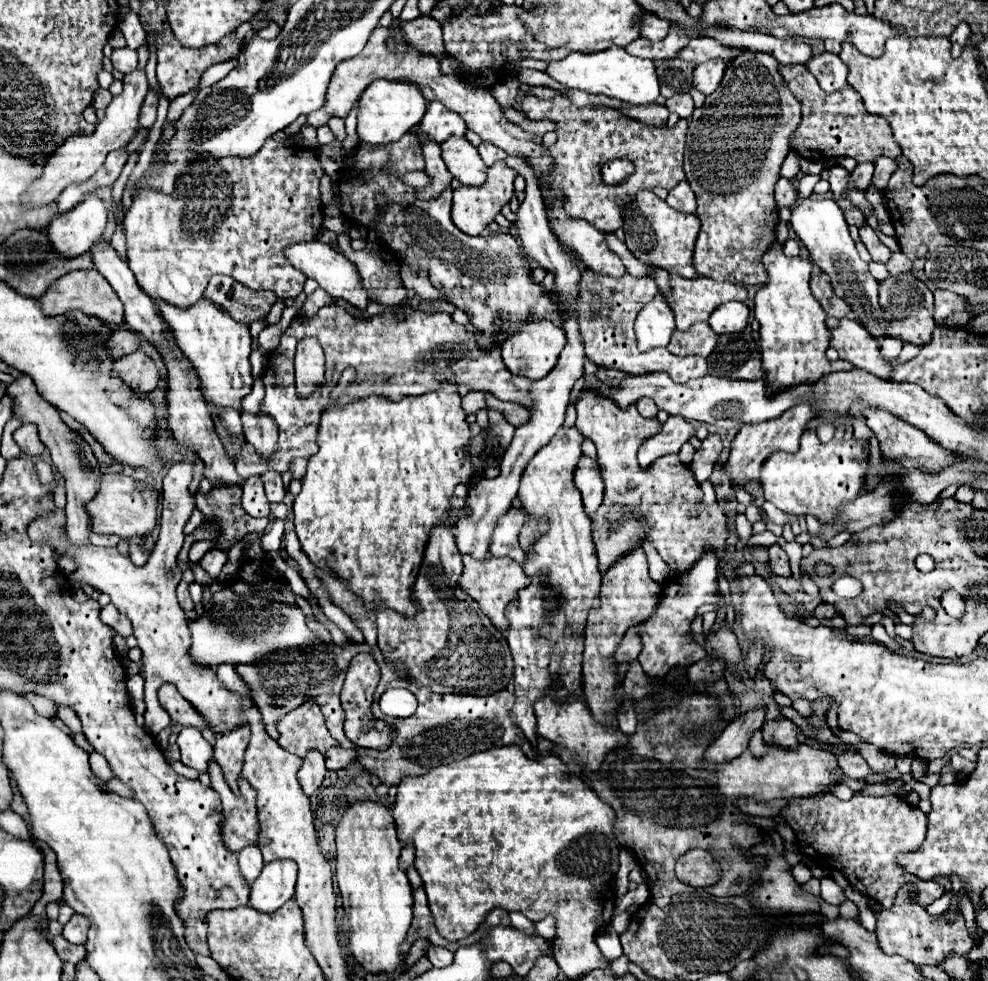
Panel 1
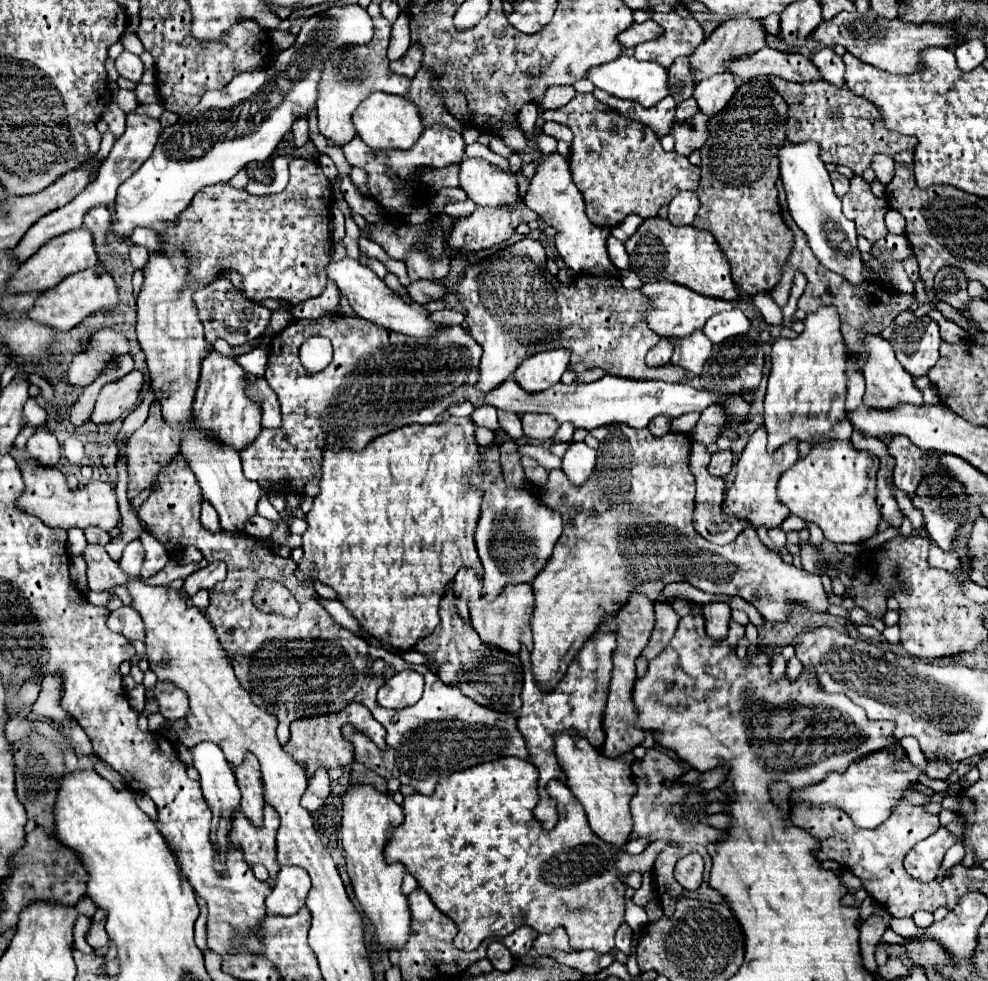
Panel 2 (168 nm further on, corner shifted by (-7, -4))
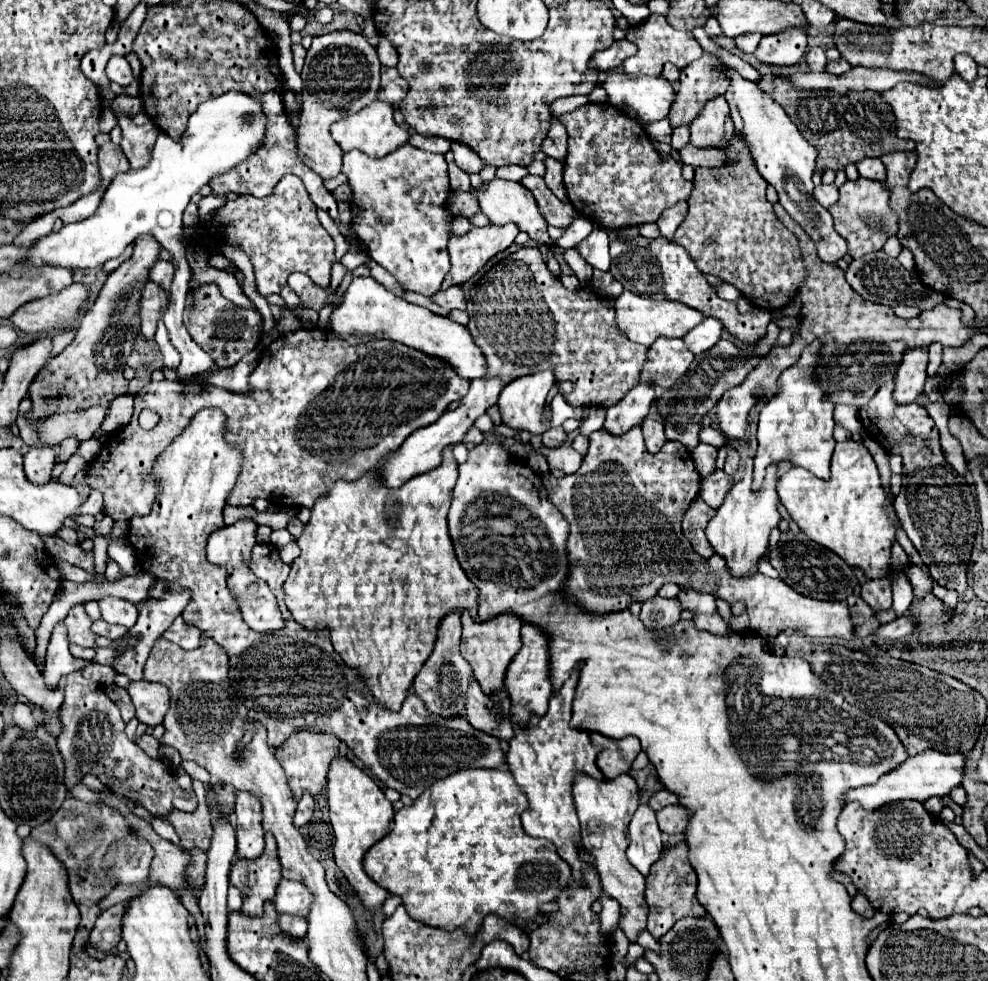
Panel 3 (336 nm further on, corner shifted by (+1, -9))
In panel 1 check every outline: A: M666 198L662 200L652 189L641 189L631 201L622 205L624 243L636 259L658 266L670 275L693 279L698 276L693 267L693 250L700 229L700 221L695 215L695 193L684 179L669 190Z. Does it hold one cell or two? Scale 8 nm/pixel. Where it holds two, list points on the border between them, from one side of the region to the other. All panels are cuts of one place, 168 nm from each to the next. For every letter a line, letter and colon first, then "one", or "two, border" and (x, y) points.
A: two, border (666, 200), (675, 210), (694, 213)

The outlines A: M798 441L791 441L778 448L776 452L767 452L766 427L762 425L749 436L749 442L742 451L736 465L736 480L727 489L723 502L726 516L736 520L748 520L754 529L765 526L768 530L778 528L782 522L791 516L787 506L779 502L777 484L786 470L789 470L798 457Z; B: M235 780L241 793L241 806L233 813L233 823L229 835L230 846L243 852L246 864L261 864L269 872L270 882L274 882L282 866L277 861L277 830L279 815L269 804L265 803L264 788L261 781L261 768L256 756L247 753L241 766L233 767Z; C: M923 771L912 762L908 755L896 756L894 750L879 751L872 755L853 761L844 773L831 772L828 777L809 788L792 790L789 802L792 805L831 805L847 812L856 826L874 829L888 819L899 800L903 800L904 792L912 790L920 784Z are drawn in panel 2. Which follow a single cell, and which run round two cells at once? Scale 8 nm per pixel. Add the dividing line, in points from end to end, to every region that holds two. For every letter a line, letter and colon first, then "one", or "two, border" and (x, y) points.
A: one
B: two, border (265, 803), (262, 811), (263, 820), (259, 827), (255, 827), (238, 810)
C: one

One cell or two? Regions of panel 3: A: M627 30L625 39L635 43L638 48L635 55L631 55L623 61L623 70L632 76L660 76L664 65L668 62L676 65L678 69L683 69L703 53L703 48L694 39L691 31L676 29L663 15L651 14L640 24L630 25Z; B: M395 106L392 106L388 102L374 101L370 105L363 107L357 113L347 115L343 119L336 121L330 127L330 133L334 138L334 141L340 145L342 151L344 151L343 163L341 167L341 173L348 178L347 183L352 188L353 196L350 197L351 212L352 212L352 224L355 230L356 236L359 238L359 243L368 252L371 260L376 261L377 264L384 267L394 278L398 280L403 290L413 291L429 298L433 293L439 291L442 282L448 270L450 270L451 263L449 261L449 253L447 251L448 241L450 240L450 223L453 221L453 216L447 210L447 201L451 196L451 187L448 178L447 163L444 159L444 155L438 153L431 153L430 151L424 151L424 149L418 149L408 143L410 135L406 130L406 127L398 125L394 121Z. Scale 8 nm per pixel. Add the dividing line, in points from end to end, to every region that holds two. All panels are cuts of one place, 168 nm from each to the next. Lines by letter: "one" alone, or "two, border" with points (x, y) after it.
A: one
B: two, border (407, 144), (402, 144), (393, 152), (380, 157), (370, 156), (355, 148), (345, 152)

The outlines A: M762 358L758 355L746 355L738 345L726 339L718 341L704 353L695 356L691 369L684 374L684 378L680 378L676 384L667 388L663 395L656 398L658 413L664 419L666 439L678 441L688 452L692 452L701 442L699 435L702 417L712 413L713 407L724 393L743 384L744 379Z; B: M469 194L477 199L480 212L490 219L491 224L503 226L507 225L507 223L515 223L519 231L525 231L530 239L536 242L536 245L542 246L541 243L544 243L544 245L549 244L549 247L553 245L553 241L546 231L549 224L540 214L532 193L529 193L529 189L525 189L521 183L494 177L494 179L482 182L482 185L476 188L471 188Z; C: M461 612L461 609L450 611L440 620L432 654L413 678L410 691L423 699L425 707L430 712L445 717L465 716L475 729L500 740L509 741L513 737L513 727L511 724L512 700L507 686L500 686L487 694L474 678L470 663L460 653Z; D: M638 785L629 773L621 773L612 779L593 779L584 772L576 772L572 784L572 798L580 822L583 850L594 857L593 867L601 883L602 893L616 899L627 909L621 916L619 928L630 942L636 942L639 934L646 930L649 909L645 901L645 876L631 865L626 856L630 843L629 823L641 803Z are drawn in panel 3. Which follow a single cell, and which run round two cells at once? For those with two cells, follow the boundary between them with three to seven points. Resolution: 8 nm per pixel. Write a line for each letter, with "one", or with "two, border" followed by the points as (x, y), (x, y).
A: one
B: one
C: two, border (473, 676), (468, 681), (464, 694), (465, 715)
D: one

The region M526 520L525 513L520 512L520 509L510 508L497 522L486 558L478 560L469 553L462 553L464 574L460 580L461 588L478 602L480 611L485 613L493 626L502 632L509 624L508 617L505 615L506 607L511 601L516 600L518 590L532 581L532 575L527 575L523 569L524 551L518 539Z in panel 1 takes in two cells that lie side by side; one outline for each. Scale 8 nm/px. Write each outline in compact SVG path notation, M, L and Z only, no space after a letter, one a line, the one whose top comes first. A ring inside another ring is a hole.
M510 508L497 522L492 539L490 539L489 555L509 556L510 559L522 564L524 551L518 537L526 520L525 513L520 512L520 509Z
M462 553L462 561L464 574L460 580L461 588L478 602L480 611L488 616L493 626L504 632L509 624L505 615L506 607L511 601L516 600L518 590L531 583L532 575L527 575L523 565L509 556L494 557L488 554L486 558L478 560L469 553Z

